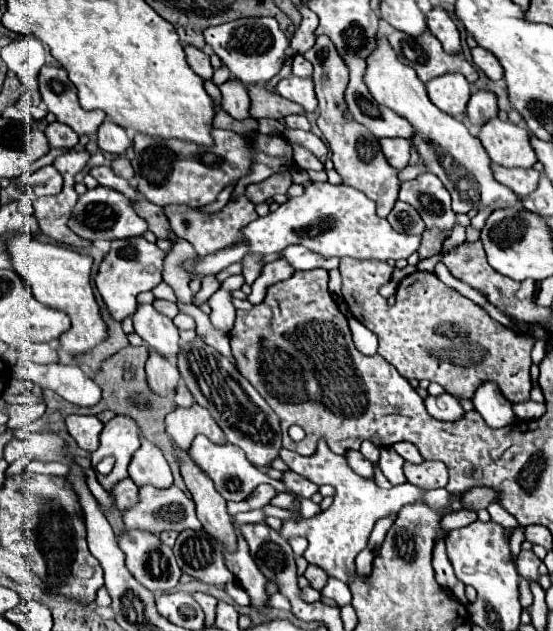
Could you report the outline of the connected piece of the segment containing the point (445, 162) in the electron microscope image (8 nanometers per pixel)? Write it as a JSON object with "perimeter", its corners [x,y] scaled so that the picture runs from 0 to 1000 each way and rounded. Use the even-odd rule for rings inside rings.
{"perimeter":[[[682,62],[682,78],[675,81],[675,87],[664,90],[660,128],[675,157],[685,166],[711,173],[718,182],[732,185],[743,195],[743,201],[750,204],[743,230],[747,236],[754,236],[772,271],[790,277],[805,293],[805,300],[812,303],[823,338],[844,338],[852,331],[877,331],[877,328],[949,331],[942,328],[942,315],[920,296],[895,287],[888,252],[873,239],[870,223],[855,211],[848,211],[848,204],[834,192],[801,179],[776,160],[769,132],[754,122],[754,116],[743,106],[729,103],[718,94],[700,62]]]}

